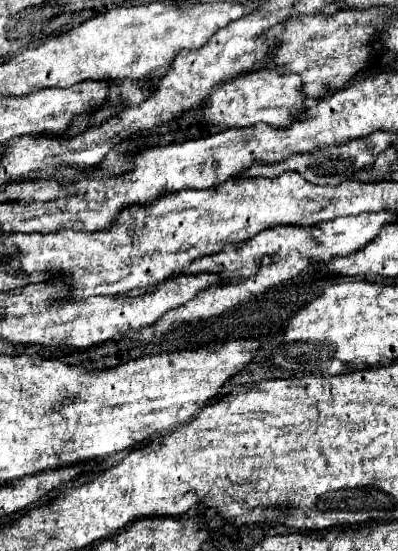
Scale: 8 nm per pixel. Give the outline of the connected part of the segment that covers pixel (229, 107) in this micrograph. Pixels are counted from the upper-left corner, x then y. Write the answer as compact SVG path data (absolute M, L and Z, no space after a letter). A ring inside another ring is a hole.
M256 70L240 74L234 80L224 82L214 90L210 102L204 106L202 114L206 124L212 126L230 126L244 128L254 124L270 124L276 128L288 128L300 114L304 114L304 100L308 96L302 94L302 80L298 74L278 74L276 70Z

